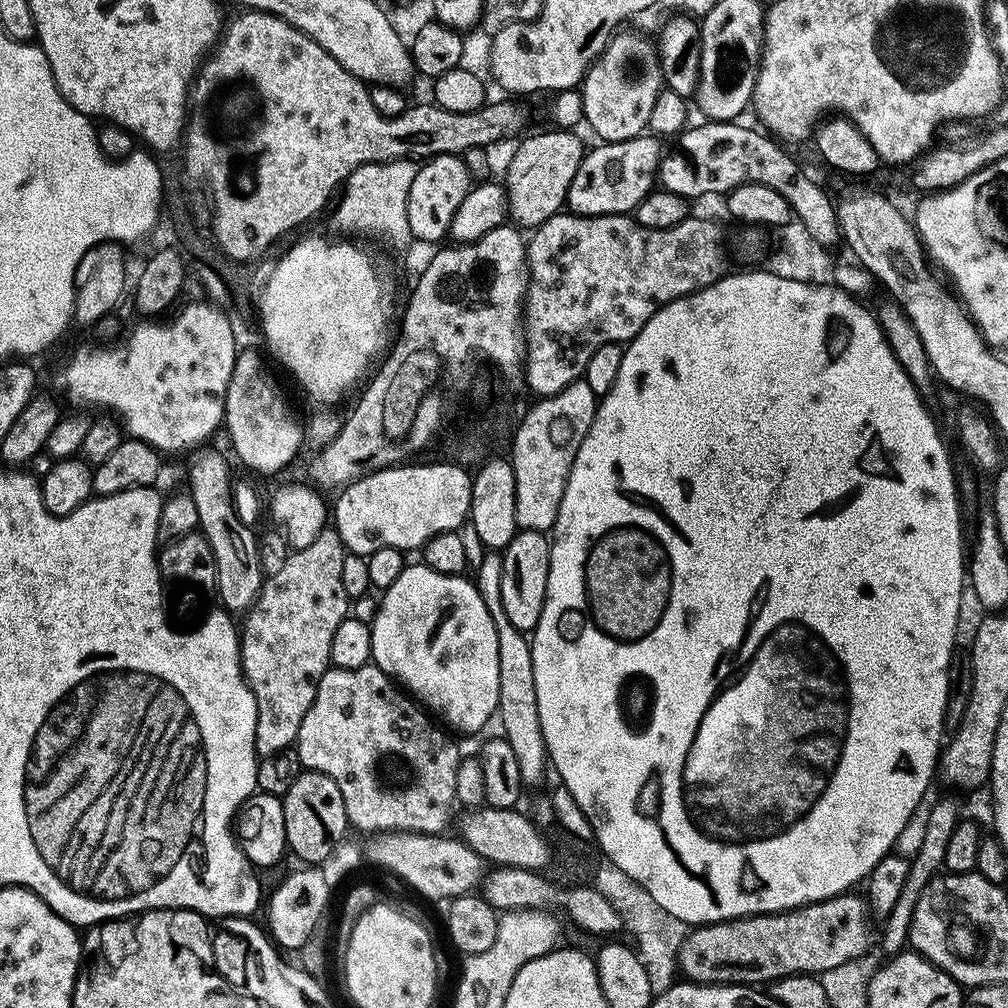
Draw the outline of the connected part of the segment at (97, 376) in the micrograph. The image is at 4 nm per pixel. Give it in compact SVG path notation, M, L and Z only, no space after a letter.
M211 302L188 304L173 320L159 324L160 320L148 318L136 324L125 340L103 348L100 344L80 344L68 356L64 369L56 376L60 392L76 408L109 408L123 431L133 440L141 440L161 454L195 450L224 424L226 390L234 374L238 355L236 336L223 307Z

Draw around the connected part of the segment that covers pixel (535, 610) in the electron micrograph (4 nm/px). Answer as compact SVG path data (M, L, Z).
M529 528L517 531L514 539L502 549L502 606L506 609L506 618L519 632L531 634L542 618L542 606L546 602L546 586L550 574L550 554L552 545L543 532Z

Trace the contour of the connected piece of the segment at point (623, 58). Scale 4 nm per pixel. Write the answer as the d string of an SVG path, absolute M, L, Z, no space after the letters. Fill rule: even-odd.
M617 31L602 54L588 68L580 97L584 103L584 120L597 132L601 141L634 139L647 129L650 110L654 110L654 98L665 87L660 69L657 45L640 32Z

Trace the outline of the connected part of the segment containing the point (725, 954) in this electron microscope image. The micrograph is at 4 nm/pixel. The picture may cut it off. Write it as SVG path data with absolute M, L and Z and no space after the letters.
M845 894L843 896L832 896L828 900L819 900L816 904L806 904L803 908L791 908L788 912L767 912L761 916L740 916L736 920L723 920L717 924L706 924L696 926L685 935L684 941L680 943L678 949L678 968L684 972L689 981L693 984L747 984L749 986L768 986L773 981L786 978L788 975L821 974L833 970L836 966L844 962L850 962L859 956L866 955L874 944L874 932L872 936L872 922L874 916L870 911L869 901L863 895Z

